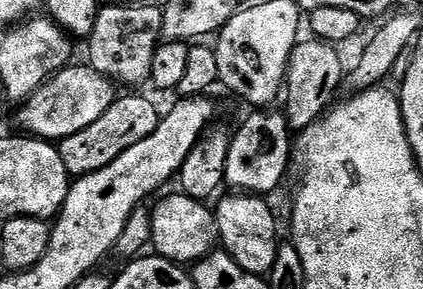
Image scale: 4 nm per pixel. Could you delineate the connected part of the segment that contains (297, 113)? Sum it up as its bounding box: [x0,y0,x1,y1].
[284,41,344,133]

